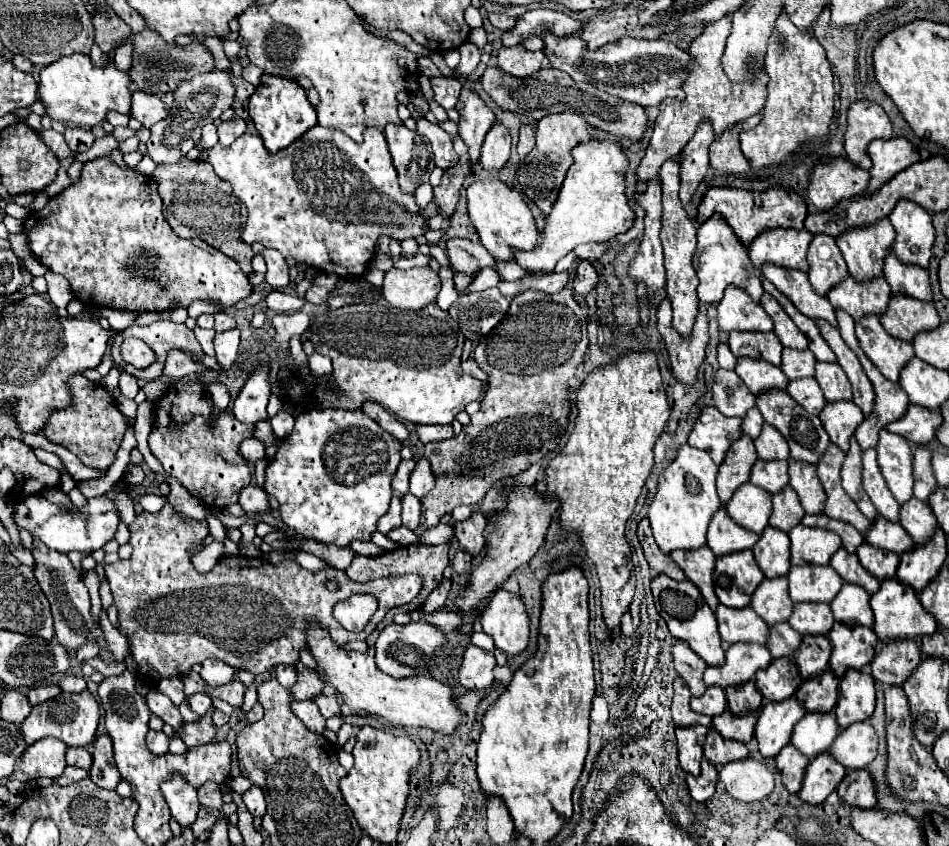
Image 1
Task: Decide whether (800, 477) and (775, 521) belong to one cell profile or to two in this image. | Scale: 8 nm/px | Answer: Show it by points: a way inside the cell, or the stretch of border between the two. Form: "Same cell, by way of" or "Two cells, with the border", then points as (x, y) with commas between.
Two cells, with the border (789, 485), (797, 493), (806, 514)

